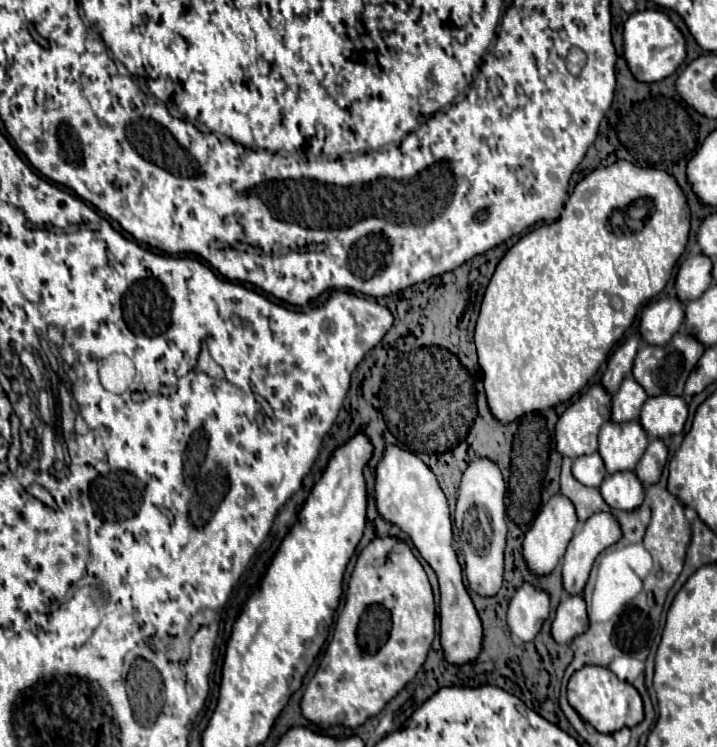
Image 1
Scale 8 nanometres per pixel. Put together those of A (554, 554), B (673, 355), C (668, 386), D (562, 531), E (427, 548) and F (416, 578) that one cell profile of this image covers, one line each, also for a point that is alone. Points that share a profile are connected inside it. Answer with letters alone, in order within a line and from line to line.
A D
B C
E
F

